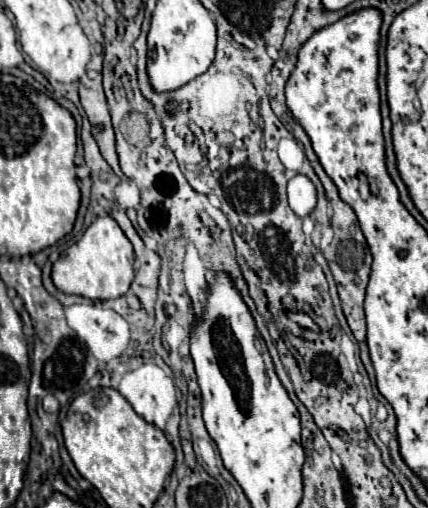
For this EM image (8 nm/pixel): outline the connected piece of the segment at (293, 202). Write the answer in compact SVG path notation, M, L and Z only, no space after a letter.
M295 175L289 185L287 185L287 195L289 195L289 205L299 217L307 217L315 203L317 203L317 193L313 183L305 175Z

